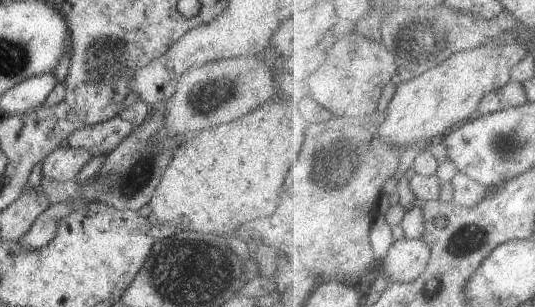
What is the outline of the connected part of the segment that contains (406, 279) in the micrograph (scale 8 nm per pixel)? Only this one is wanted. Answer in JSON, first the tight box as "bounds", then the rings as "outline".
{"bounds":[381,238,433,283],"outline":[[[402,238],[398,240],[389,257],[383,261],[381,273],[391,279],[392,283],[410,283],[420,279],[432,259],[433,249],[421,239]]]}

